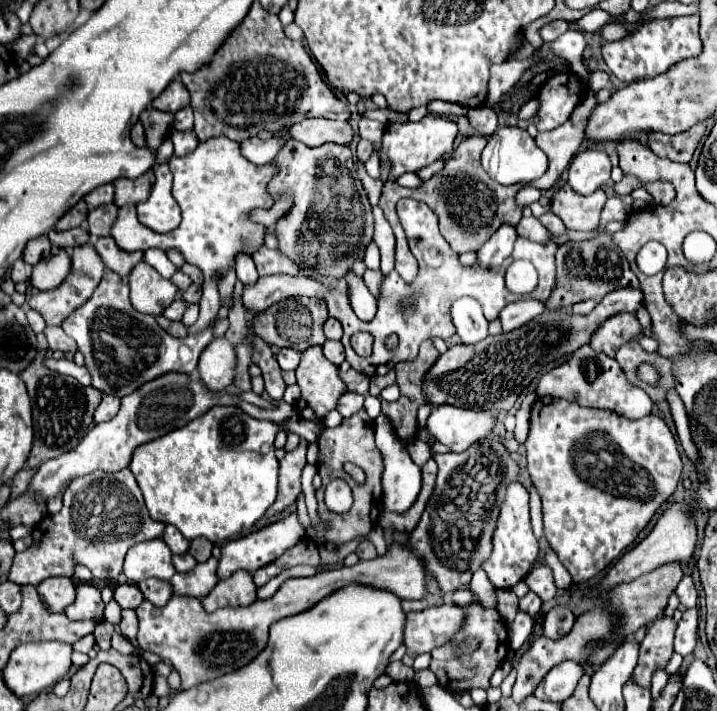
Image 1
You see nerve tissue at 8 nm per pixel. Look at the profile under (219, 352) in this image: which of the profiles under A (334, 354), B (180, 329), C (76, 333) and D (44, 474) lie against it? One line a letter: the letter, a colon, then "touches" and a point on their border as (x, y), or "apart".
A: apart
B: apart
C: touches (200, 354)
D: touches (206, 386)

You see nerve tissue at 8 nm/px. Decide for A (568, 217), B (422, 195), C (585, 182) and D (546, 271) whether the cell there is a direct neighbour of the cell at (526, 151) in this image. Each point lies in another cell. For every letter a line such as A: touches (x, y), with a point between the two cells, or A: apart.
A: apart
B: touches (488, 173)
C: apart
D: apart

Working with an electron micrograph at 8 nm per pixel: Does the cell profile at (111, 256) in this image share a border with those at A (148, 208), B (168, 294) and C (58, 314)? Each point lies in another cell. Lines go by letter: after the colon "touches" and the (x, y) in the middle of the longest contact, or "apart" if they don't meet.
A: apart
B: touches (134, 267)
C: touches (98, 254)

